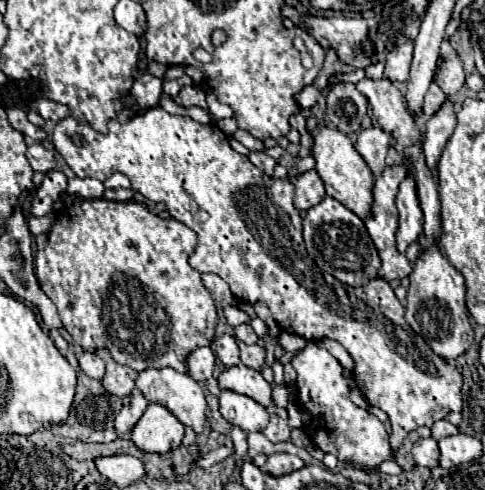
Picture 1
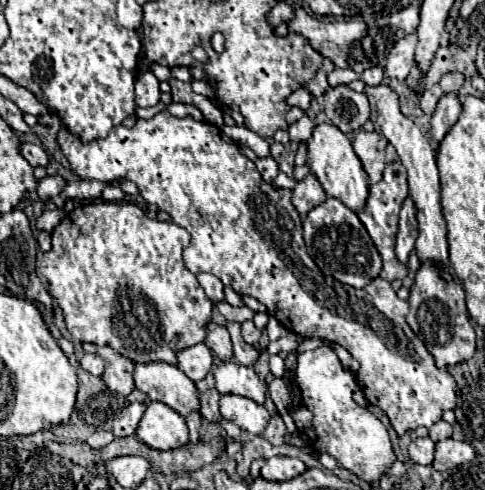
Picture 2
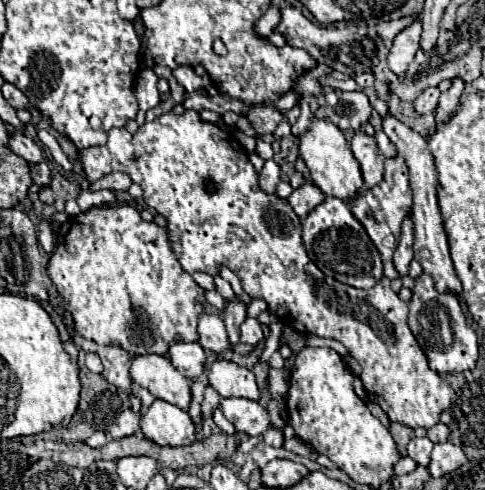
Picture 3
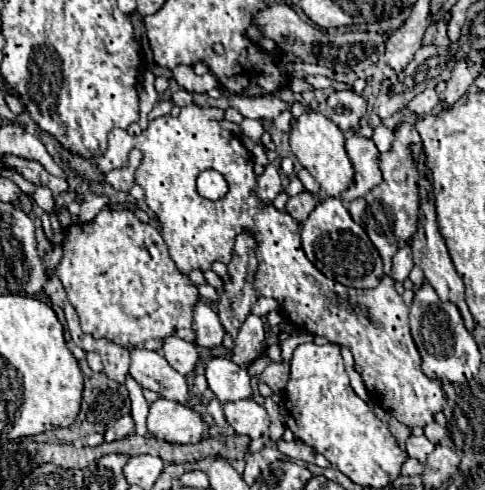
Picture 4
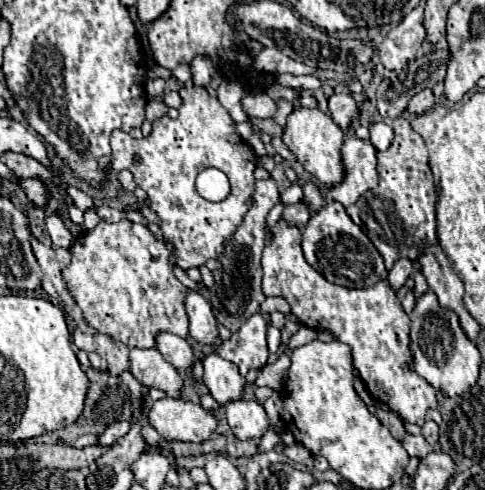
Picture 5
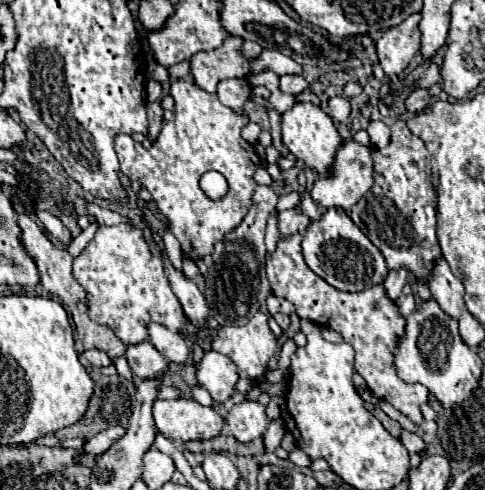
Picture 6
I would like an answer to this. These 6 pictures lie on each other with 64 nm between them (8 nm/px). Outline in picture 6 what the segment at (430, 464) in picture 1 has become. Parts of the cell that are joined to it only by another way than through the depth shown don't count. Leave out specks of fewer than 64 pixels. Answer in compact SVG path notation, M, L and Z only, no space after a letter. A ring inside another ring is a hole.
M402 430L400 442L404 444L404 448L406 448L410 454L424 454L424 450L426 450L424 440L422 440L418 434L412 434L412 432L406 432L406 430Z

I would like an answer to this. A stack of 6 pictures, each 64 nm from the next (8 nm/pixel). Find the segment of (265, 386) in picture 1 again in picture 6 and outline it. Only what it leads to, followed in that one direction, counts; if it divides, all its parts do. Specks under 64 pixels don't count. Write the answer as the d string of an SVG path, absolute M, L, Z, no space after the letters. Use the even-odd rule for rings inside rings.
M210 350L198 366L198 382L216 402L226 402L236 394L238 368L224 354Z

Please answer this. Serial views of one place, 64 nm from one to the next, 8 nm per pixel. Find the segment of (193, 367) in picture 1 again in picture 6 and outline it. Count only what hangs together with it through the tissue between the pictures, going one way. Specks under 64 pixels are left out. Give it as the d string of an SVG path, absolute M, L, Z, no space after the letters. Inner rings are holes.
M150 324L150 342L156 346L156 350L170 362L174 364L184 364L190 356L190 350L184 342L184 338L176 332L170 332L168 328L160 324Z

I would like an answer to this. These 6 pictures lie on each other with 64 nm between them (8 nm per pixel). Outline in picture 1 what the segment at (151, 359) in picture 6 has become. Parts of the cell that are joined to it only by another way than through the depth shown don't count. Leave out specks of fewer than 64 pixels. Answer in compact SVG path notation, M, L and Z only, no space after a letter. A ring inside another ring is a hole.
M162 368L162 370L144 370L138 374L136 380L138 390L146 396L148 402L160 404L166 410L170 410L184 426L190 426L196 434L200 434L206 426L206 400L204 392L198 386L196 380L192 380L188 374L180 374L172 368Z

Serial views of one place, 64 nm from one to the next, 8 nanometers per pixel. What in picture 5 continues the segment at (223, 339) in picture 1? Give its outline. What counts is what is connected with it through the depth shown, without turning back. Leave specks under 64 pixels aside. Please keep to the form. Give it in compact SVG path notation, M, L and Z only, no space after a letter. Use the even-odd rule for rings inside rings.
M188 290L186 312L190 318L190 336L200 344L214 344L220 332L218 332L218 326L216 326L218 322L212 314L212 306L208 304L208 300L196 290Z

